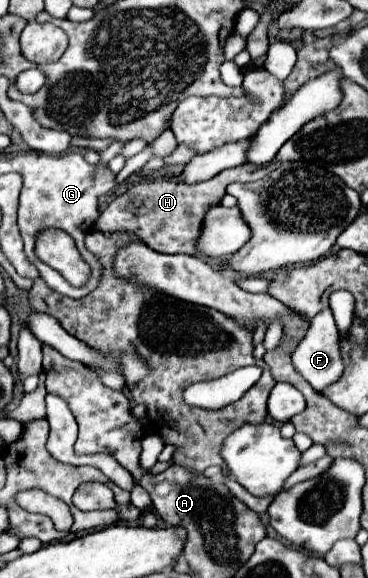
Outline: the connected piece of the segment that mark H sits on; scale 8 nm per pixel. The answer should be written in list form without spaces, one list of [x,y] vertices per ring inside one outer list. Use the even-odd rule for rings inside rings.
[[[228,170],[200,184],[184,184],[184,182],[170,182],[170,180],[140,182],[132,186],[126,194],[112,200],[108,208],[100,212],[94,228],[100,232],[128,230],[138,234],[140,240],[156,252],[196,256],[198,254],[196,242],[200,238],[204,214],[208,212],[208,208],[220,204],[228,184],[230,184]]]

